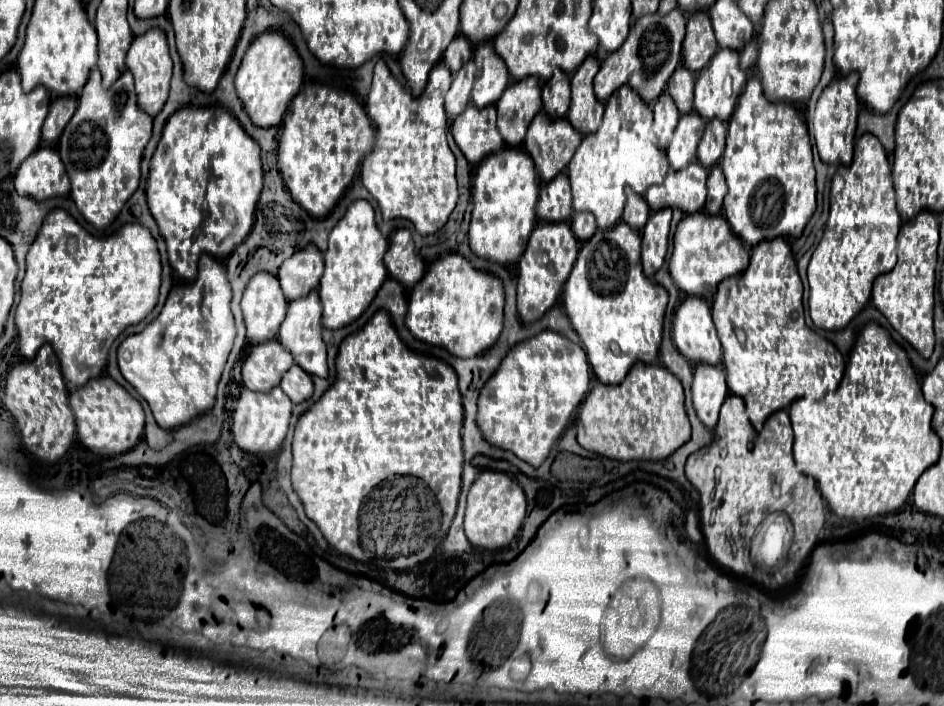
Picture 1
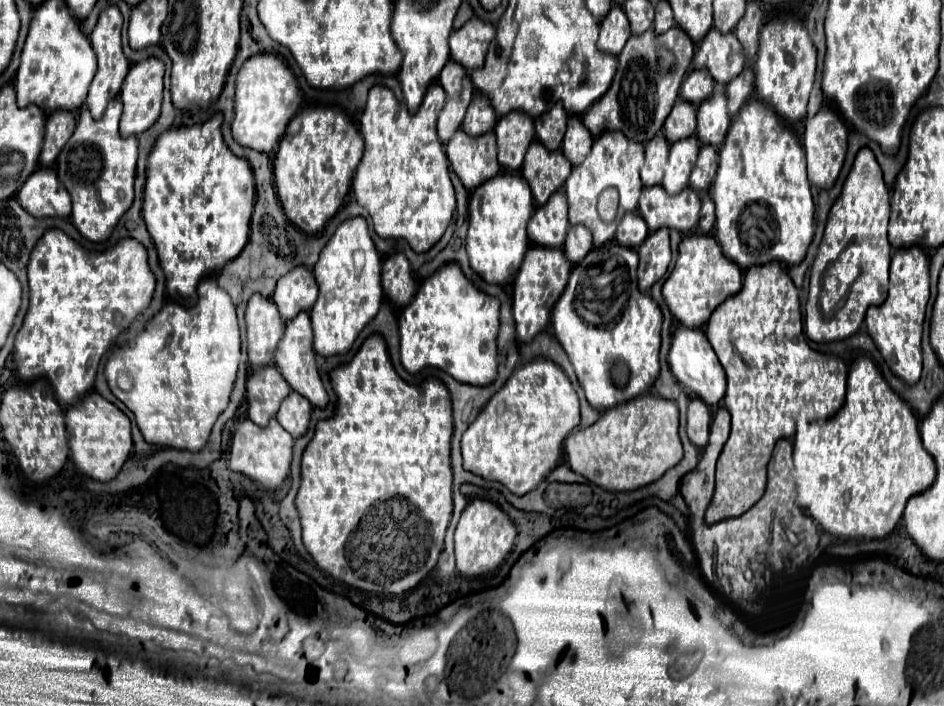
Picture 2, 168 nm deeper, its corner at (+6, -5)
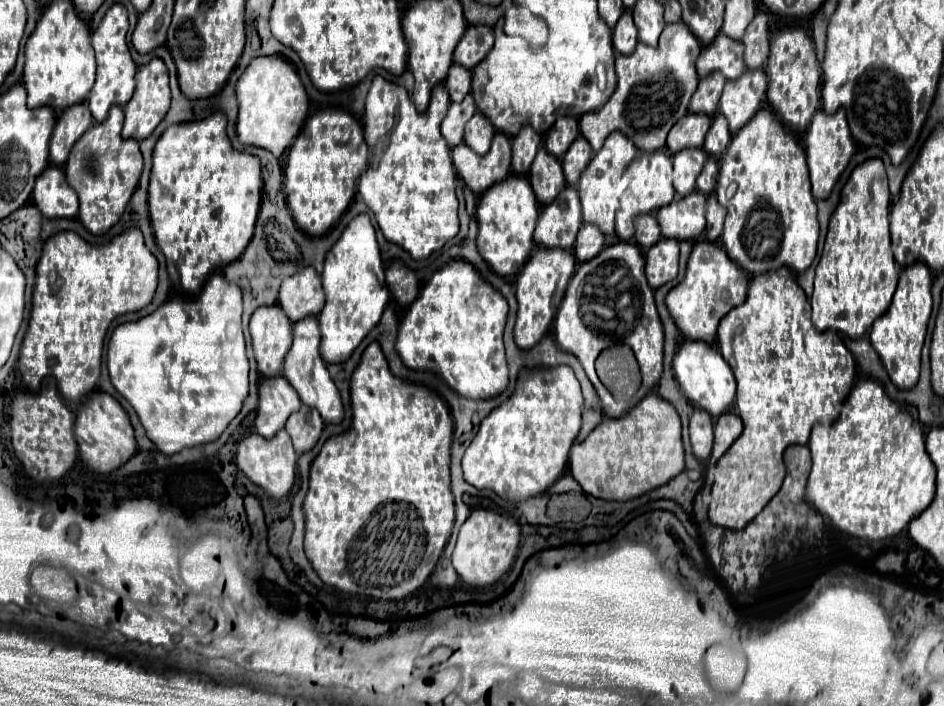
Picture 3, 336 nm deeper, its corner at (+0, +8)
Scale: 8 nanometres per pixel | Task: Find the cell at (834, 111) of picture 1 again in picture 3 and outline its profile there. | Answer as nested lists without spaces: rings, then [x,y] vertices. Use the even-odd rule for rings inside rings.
[[[843,108],[834,114],[827,114],[825,110],[817,110],[817,114],[813,116],[809,128],[807,128],[807,138],[805,138],[805,152],[807,152],[807,166],[809,166],[809,174],[811,174],[811,190],[815,198],[827,198],[837,182],[837,178],[841,176],[841,172],[845,170],[845,166],[849,164],[849,158],[855,152],[855,140],[851,136],[849,124],[847,124],[846,112]]]

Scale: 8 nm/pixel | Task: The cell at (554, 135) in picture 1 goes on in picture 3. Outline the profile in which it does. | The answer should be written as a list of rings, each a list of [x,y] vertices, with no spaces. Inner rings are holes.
[[[541,146],[529,170],[529,182],[541,204],[553,202],[553,198],[557,198],[557,194],[565,188],[565,174],[561,160],[549,154]]]

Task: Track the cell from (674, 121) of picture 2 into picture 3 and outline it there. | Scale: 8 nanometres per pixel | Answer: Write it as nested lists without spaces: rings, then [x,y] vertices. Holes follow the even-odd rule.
[[[689,112],[683,120],[677,120],[667,136],[667,148],[671,154],[681,146],[703,146],[703,138],[711,126],[711,118],[705,114]]]

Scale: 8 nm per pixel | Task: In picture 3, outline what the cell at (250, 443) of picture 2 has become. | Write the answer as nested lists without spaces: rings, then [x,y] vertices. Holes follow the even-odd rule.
[[[279,430],[273,438],[263,438],[257,432],[247,434],[237,444],[235,462],[237,462],[239,470],[243,470],[255,484],[259,484],[267,494],[271,494],[275,498],[285,496],[291,490],[293,482],[295,482],[297,452],[295,452],[293,442],[291,442],[291,438],[289,438],[289,434],[285,430]]]

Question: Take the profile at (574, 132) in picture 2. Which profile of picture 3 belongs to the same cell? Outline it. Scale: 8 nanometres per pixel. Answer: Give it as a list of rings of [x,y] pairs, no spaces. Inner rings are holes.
[[[577,136],[563,156],[563,170],[569,186],[577,184],[577,178],[581,176],[581,170],[585,170],[585,162],[589,162],[591,156],[593,156],[591,144],[585,142],[583,136]]]

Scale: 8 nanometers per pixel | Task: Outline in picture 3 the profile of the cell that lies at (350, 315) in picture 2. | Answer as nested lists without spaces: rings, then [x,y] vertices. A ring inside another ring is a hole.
[[[357,214],[349,226],[343,230],[341,238],[333,244],[333,248],[327,252],[325,258],[325,268],[321,272],[321,280],[323,280],[323,290],[325,290],[325,306],[317,316],[319,328],[321,328],[321,356],[327,362],[343,362],[351,356],[351,352],[359,346],[359,342],[367,336],[367,332],[379,322],[385,304],[389,302],[389,290],[385,286],[385,278],[383,278],[383,262],[381,262],[381,252],[379,252],[379,244],[377,244],[377,236],[375,236],[375,228],[369,220],[367,214]]]

